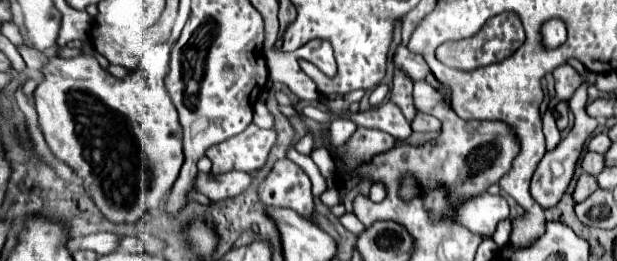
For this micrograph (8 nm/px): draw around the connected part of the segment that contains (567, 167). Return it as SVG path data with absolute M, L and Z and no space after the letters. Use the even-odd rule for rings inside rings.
M584 81L584 83L576 89L576 93L570 97L570 109L572 109L572 113L574 113L574 127L572 127L572 131L570 131L552 151L548 151L548 153L542 157L542 161L538 163L538 167L536 167L536 171L534 171L532 185L530 185L530 193L532 193L532 197L540 203L540 207L544 207L544 209L554 207L554 203L558 203L558 201L562 199L564 191L568 189L568 185L570 185L570 181L572 181L572 177L574 177L574 167L576 167L576 163L578 163L578 159L580 159L580 153L582 153L586 141L590 139L592 131L596 129L596 119L588 117L588 115L586 115L586 109L584 109L584 107L586 107L586 95L588 95L588 83Z

